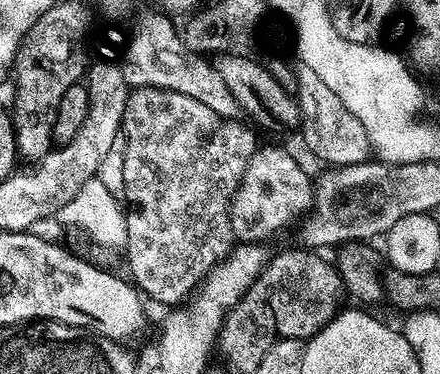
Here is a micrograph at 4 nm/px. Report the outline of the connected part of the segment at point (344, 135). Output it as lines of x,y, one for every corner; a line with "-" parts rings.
304,68
296,71
295,97
297,107
301,109
301,124
299,135
303,141
304,149
313,153
318,163
329,165
329,168
338,166
354,166
360,162
370,161
371,147
367,138
367,128
347,112
343,100
315,76
315,72

